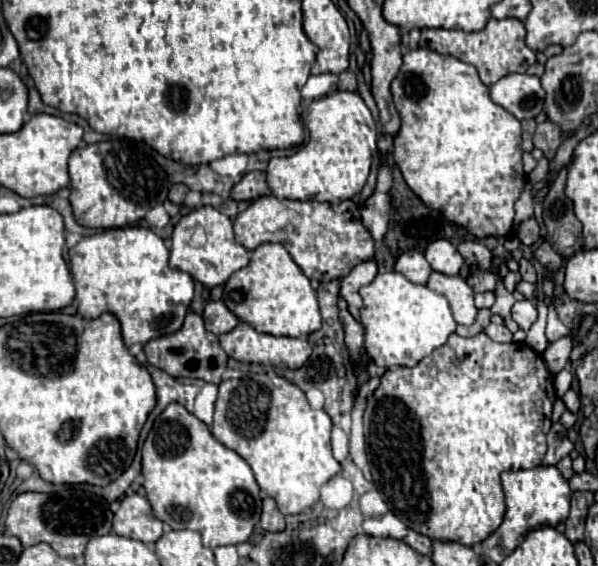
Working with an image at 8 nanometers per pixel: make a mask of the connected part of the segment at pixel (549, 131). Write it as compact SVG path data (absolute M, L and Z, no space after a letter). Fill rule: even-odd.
M550 120L538 124L536 134L534 134L534 146L540 148L548 160L556 154L560 140L562 140L562 128L558 124L554 124Z

